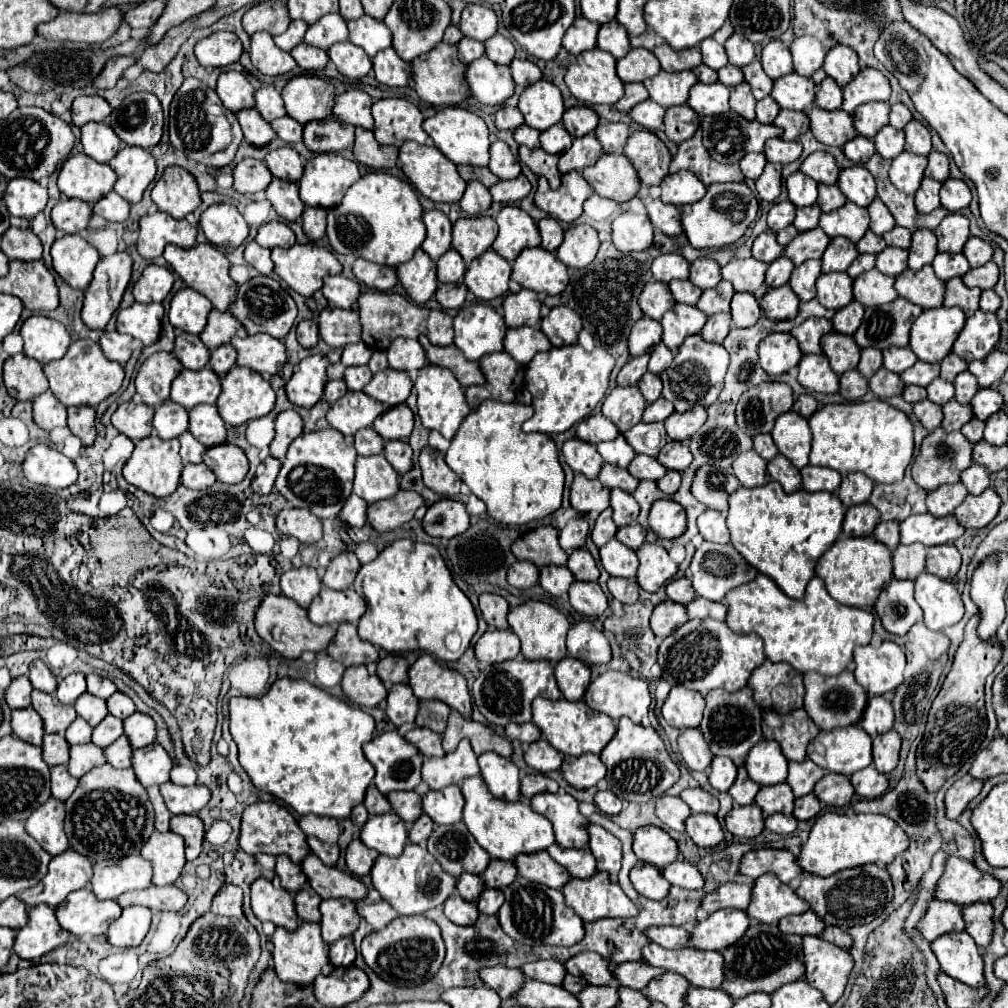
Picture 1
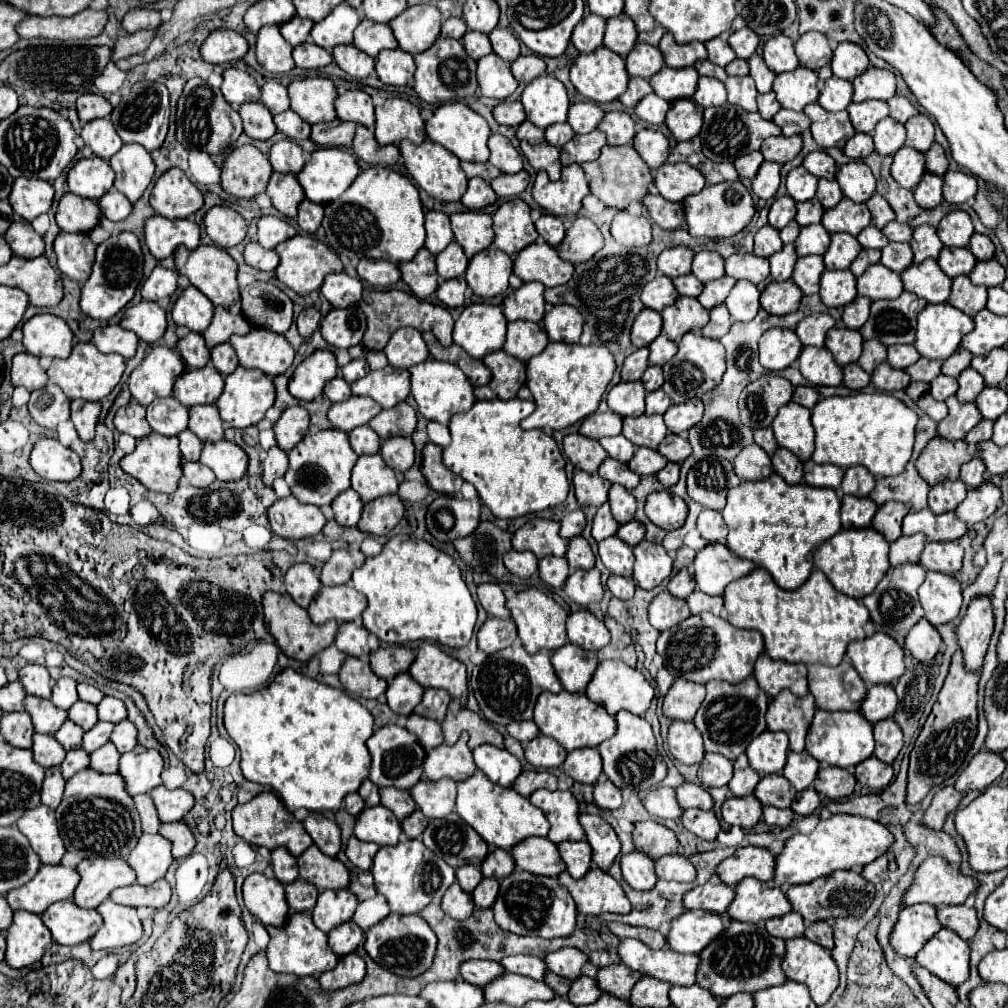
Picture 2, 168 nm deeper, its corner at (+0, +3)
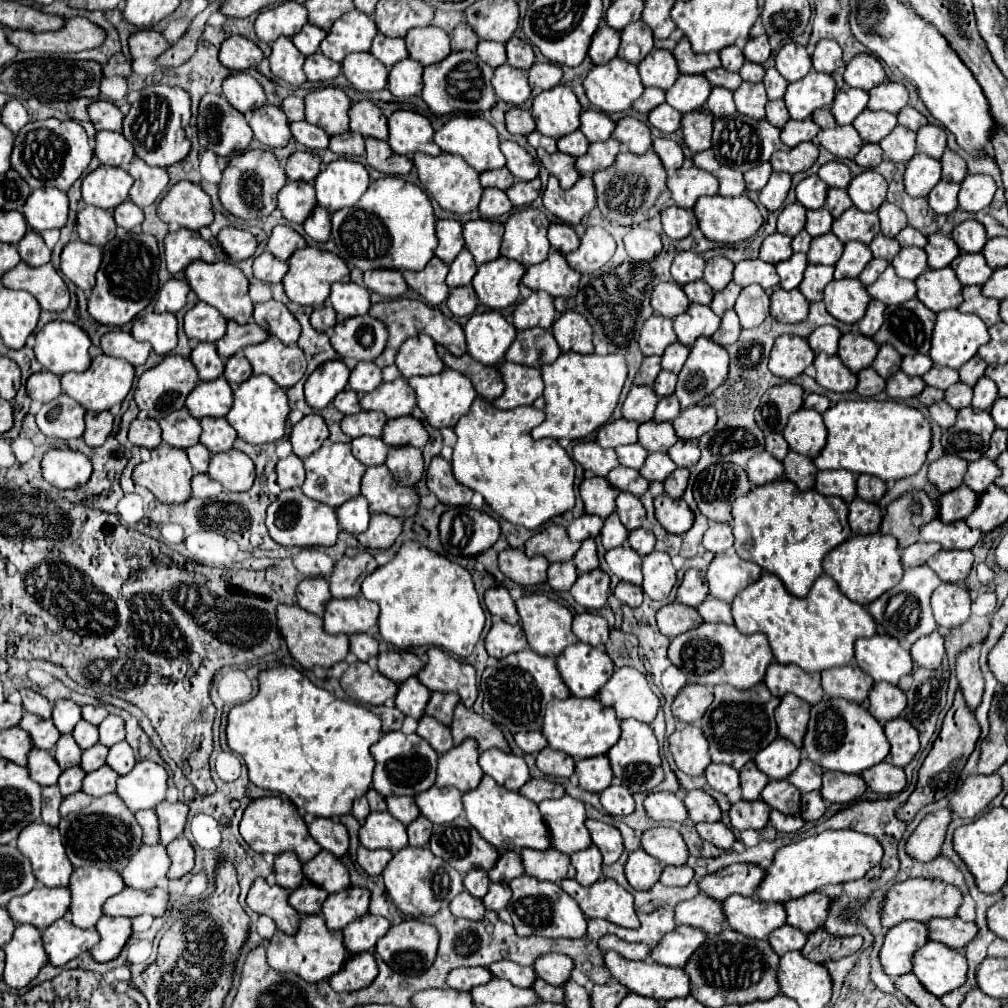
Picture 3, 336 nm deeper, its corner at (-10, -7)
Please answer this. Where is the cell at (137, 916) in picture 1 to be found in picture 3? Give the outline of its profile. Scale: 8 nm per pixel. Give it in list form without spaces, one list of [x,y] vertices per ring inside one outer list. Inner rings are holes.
[[[102,916],[96,924],[96,930],[100,934],[100,942],[94,948],[90,948],[90,956],[96,962],[108,962],[116,958],[120,950],[126,946],[128,938],[132,936],[130,918]]]

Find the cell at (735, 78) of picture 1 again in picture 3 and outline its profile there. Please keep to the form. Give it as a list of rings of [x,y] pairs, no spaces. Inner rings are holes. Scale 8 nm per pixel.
[[[746,62],[746,64],[740,68],[740,76],[742,76],[742,80],[746,80],[746,82],[762,82],[764,72],[766,72],[766,70],[764,70],[762,66],[754,64],[754,62]]]

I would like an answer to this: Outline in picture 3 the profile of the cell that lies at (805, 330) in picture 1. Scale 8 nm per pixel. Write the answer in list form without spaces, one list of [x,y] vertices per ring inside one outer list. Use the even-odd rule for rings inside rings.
[[[820,326],[808,336],[808,344],[816,354],[820,352],[836,354],[838,340],[840,340],[840,330],[836,326]]]

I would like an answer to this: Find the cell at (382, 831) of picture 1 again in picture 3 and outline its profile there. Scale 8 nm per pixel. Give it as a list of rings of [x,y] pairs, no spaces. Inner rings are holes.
[[[370,812],[362,828],[358,830],[360,844],[376,850],[376,848],[386,848],[386,850],[402,850],[408,846],[408,836],[406,836],[406,826],[398,822],[390,812]]]

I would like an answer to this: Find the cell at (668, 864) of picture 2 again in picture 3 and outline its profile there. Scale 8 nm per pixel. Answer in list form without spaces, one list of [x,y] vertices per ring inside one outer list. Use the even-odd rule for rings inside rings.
[[[666,866],[662,876],[660,876],[660,882],[664,886],[686,886],[690,880],[692,880],[692,868],[690,866]]]

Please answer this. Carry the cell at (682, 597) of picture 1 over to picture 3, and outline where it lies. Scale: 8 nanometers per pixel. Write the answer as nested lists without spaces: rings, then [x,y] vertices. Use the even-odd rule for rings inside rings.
[[[690,568],[684,574],[684,580],[678,588],[678,602],[696,608],[700,602],[706,600],[706,596],[708,596],[708,588],[706,588],[706,580],[702,572],[696,568]]]

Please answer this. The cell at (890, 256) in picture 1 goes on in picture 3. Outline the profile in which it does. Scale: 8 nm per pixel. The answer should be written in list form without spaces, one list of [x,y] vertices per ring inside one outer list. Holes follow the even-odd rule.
[[[906,246],[902,248],[894,260],[892,260],[892,266],[894,270],[898,272],[900,278],[906,278],[906,280],[916,280],[924,270],[928,270],[928,264],[926,264],[926,252],[922,248],[916,248],[916,246]]]

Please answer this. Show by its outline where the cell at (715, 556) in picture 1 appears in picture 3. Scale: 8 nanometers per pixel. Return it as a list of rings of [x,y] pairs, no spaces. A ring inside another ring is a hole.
[[[718,554],[708,566],[706,582],[714,598],[730,604],[738,592],[760,578],[760,572],[762,568],[758,564],[746,562],[736,554]]]

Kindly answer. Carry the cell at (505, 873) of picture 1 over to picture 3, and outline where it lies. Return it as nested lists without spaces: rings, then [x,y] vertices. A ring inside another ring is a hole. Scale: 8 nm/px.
[[[502,852],[496,866],[488,872],[490,880],[492,882],[510,882],[514,880],[516,876],[522,876],[524,874],[524,866],[522,866],[522,860],[520,860],[520,854],[518,852]]]

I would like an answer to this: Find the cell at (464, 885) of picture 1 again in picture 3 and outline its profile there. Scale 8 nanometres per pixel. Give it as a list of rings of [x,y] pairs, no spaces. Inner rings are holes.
[[[470,870],[464,876],[464,888],[476,898],[484,898],[484,894],[488,892],[488,886],[490,886],[490,878],[484,870]]]

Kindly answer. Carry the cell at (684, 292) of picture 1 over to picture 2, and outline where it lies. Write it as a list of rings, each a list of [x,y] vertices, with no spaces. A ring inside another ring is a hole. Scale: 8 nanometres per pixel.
[[[692,274],[678,276],[678,278],[674,278],[672,282],[674,282],[676,290],[680,292],[680,296],[694,296],[694,298],[696,298],[696,296],[702,294],[702,288],[704,288],[704,284],[700,284],[698,278],[692,276]]]

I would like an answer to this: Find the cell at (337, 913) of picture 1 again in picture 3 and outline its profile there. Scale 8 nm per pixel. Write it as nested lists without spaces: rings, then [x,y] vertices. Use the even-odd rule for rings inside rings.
[[[350,886],[342,892],[330,894],[322,906],[326,926],[330,930],[342,930],[362,914],[368,914],[368,904],[370,890],[360,886]]]

